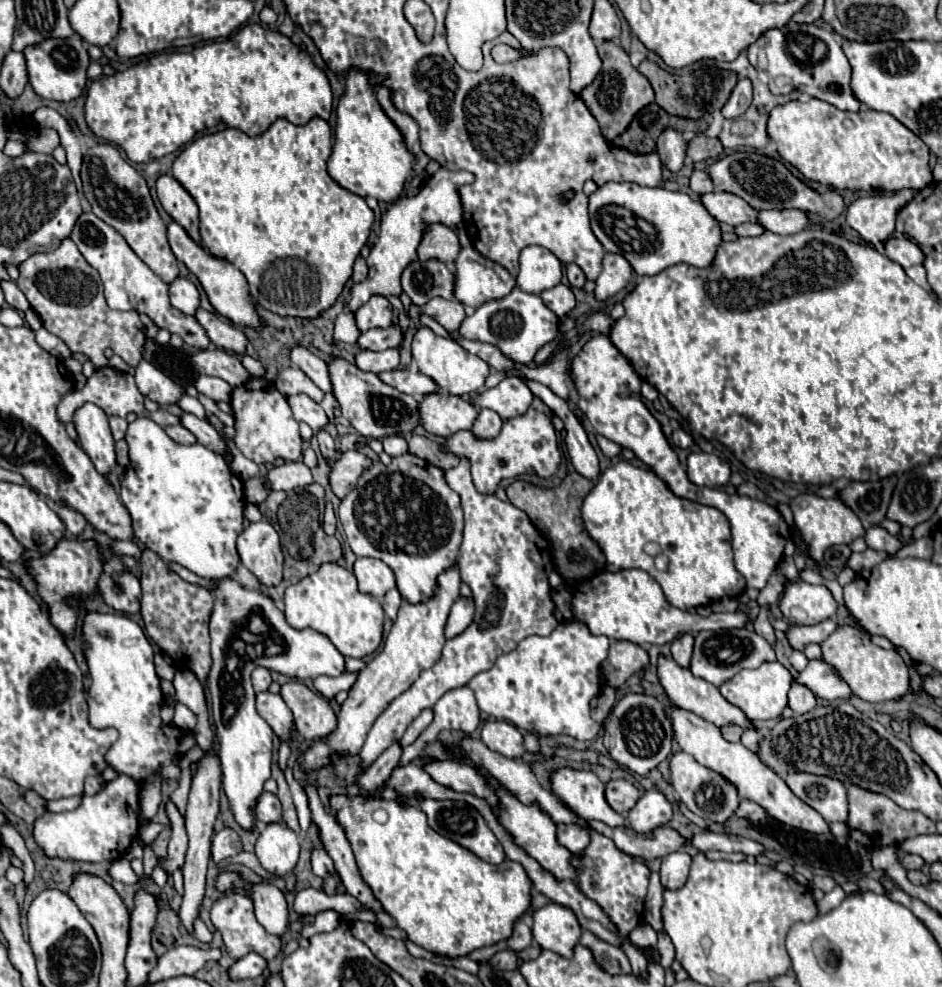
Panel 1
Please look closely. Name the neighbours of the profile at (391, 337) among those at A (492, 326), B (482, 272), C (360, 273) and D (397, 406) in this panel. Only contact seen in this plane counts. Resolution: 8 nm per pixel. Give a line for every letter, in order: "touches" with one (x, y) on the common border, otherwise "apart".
A: apart
B: apart
C: apart
D: apart

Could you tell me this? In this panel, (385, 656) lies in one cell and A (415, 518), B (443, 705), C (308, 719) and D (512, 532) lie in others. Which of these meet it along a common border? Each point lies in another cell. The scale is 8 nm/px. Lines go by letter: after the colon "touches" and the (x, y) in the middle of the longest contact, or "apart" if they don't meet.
A: touches (434, 590)
B: apart
C: touches (331, 731)
D: touches (399, 695)

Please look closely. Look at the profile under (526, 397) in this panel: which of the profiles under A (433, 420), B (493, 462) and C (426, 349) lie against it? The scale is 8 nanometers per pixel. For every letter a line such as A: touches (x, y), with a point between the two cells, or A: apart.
A: touches (472, 403)
B: touches (523, 413)
C: touches (476, 392)

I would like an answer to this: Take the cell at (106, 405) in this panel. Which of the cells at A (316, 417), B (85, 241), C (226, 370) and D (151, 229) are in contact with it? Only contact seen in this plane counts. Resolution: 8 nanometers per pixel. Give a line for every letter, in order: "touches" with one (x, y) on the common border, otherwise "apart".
A: apart
B: apart
C: apart
D: apart

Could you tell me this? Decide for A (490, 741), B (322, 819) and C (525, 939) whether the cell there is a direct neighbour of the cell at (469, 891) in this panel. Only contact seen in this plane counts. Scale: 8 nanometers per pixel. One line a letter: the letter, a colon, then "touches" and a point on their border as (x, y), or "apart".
A: apart
B: touches (357, 864)
C: touches (513, 928)

